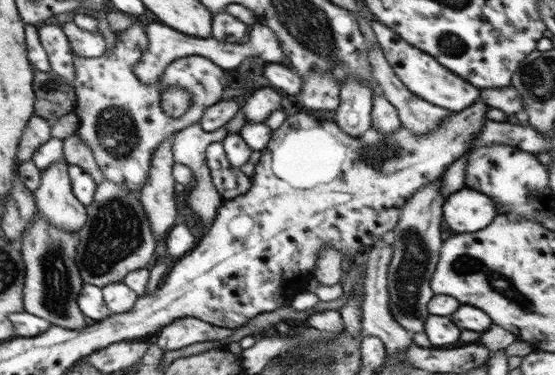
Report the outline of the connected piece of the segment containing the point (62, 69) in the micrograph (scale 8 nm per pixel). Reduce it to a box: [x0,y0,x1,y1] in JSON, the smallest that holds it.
[38,24,75,87]

